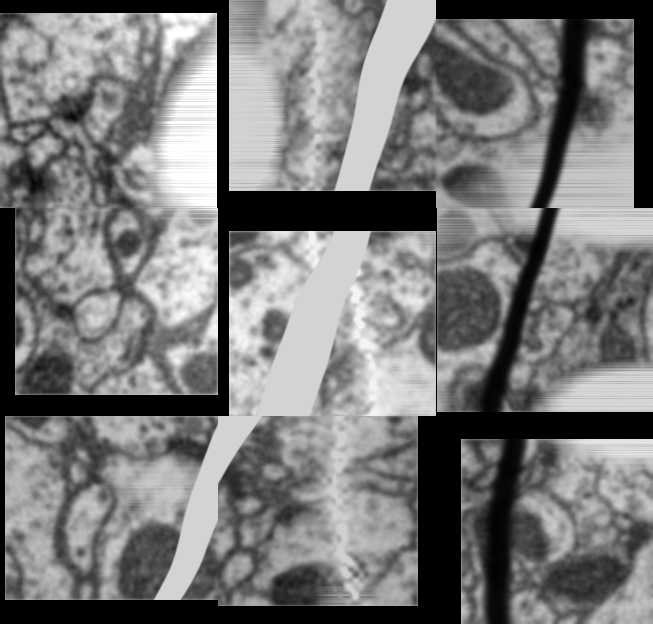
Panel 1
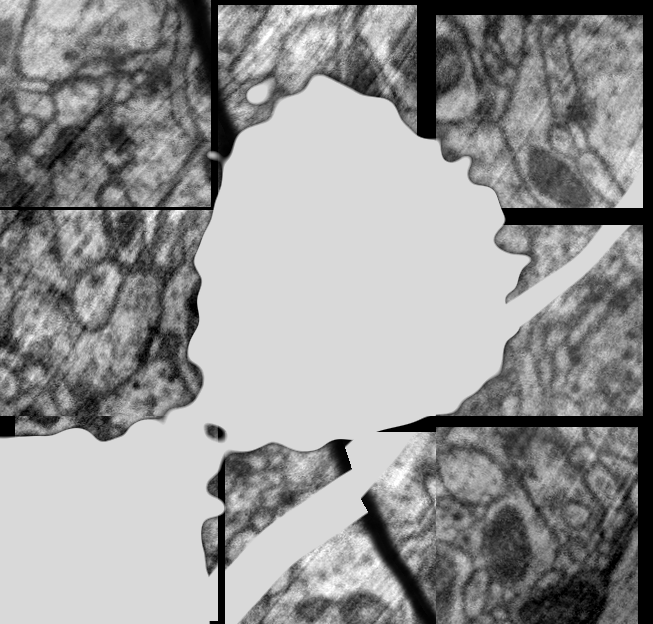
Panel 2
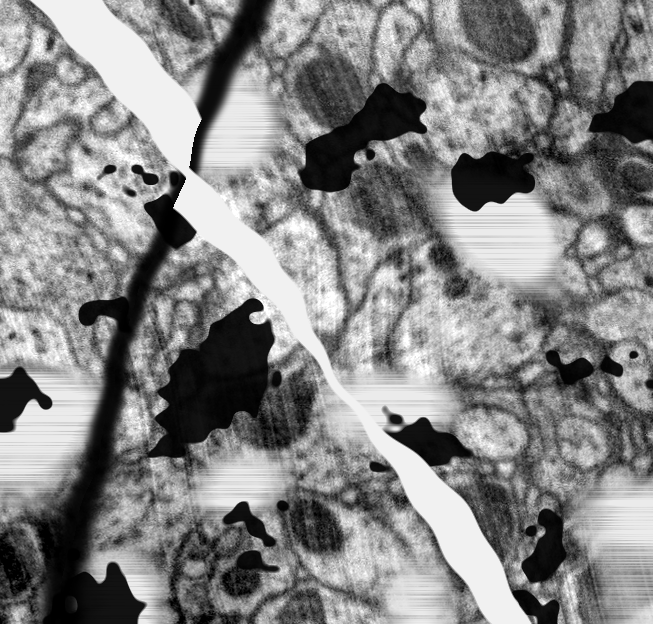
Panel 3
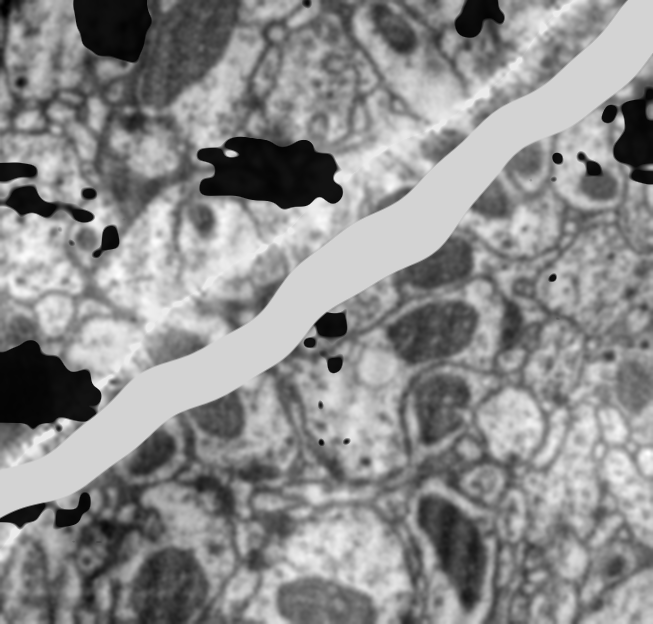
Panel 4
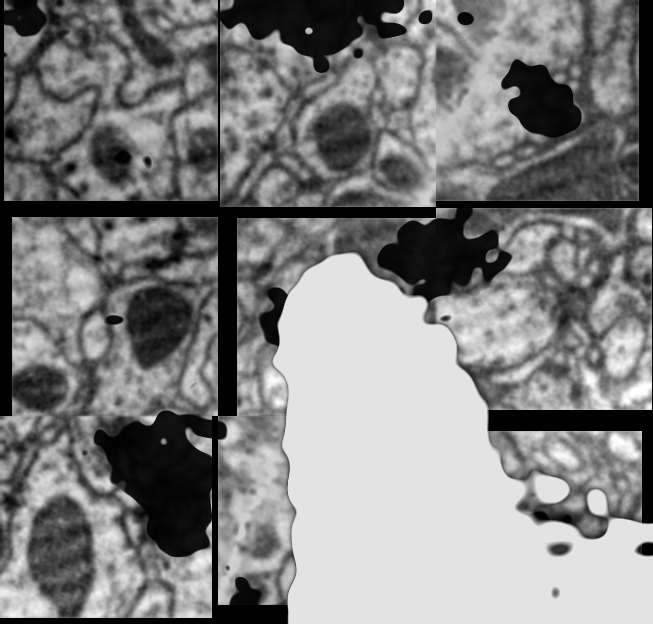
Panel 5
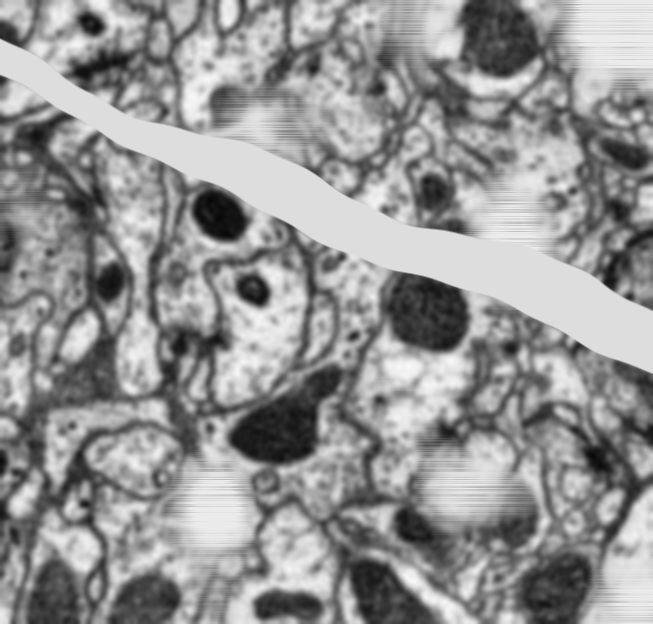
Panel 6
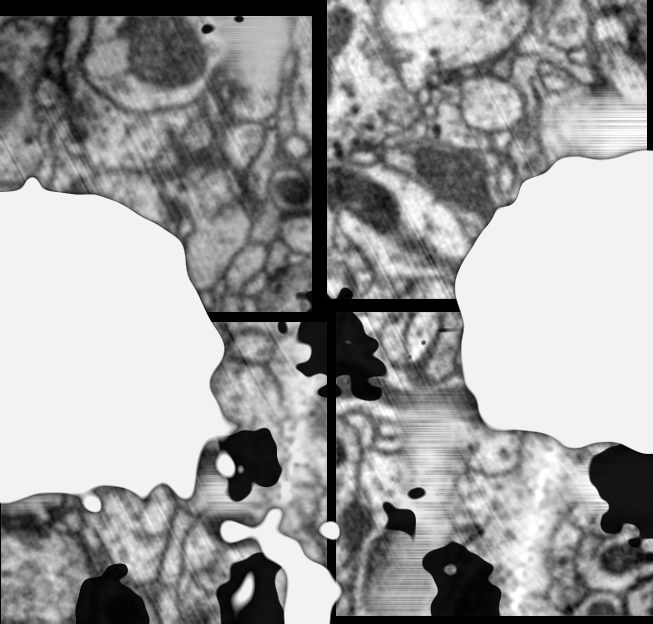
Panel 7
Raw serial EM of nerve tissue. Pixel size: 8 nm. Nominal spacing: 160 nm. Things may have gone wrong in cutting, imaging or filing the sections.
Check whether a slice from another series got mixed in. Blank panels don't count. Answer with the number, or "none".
none

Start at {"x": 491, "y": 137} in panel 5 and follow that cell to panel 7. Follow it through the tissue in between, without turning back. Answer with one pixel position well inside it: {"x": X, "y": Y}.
{"x": 113, "y": 139}

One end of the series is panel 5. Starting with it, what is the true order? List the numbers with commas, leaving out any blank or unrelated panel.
5, 3, 7, 6, 2, 1, 4

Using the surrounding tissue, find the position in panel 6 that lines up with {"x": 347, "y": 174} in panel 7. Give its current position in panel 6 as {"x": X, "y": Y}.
{"x": 341, "y": 537}

